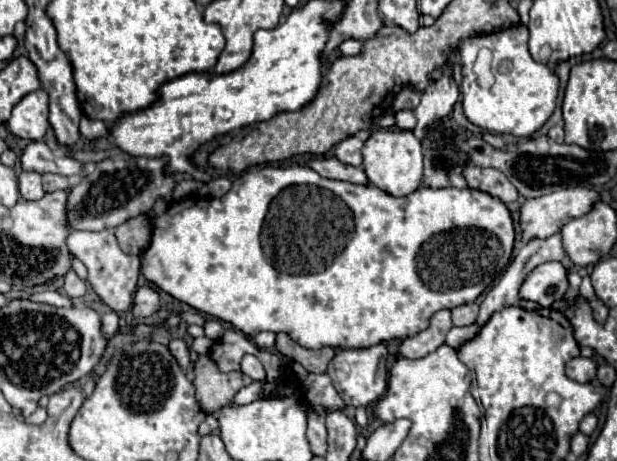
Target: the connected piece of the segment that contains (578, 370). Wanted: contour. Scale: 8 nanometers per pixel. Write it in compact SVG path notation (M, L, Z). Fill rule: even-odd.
M574 357L566 363L566 375L578 383L588 383L596 375L596 365L592 359Z

